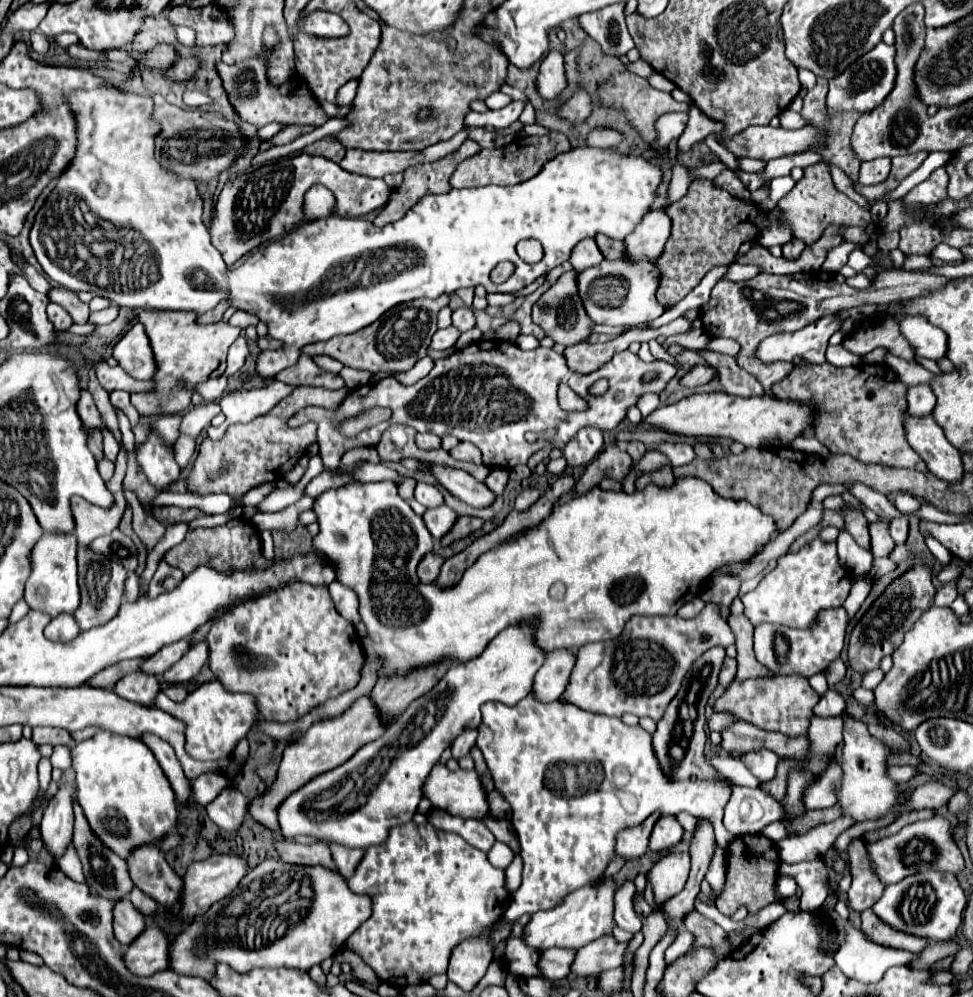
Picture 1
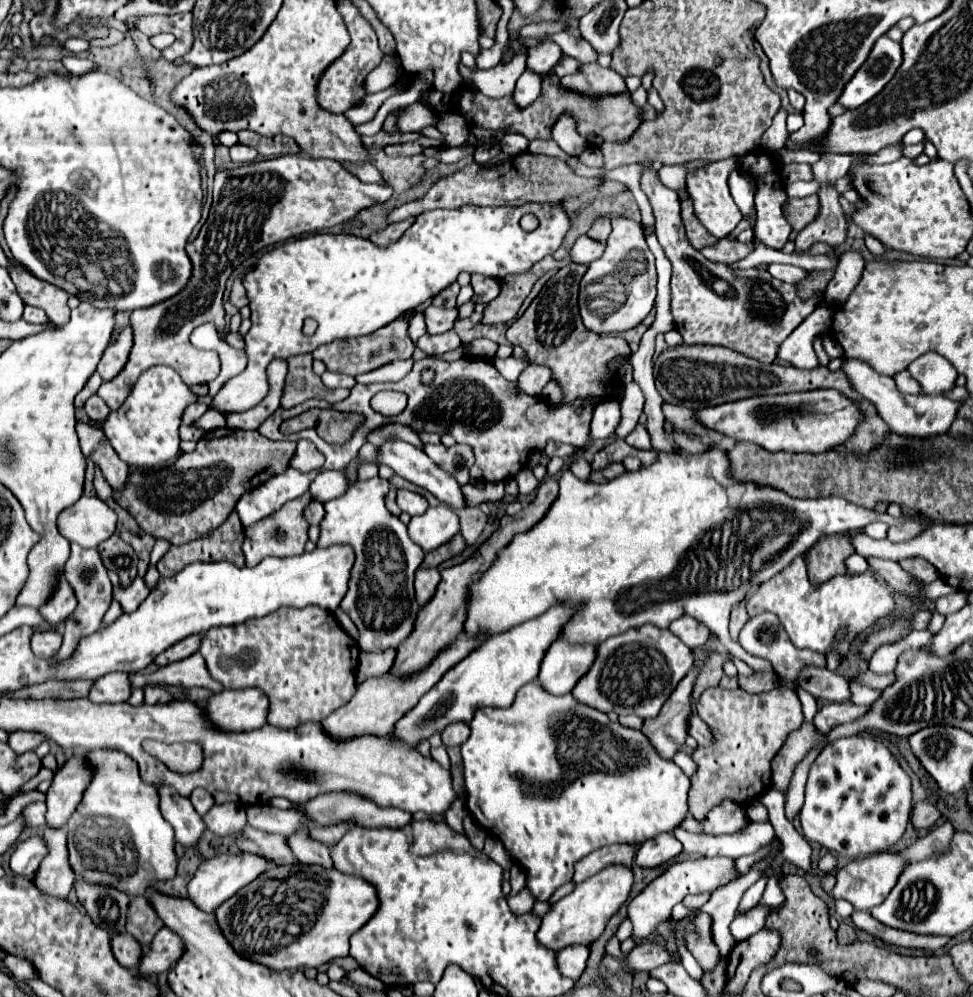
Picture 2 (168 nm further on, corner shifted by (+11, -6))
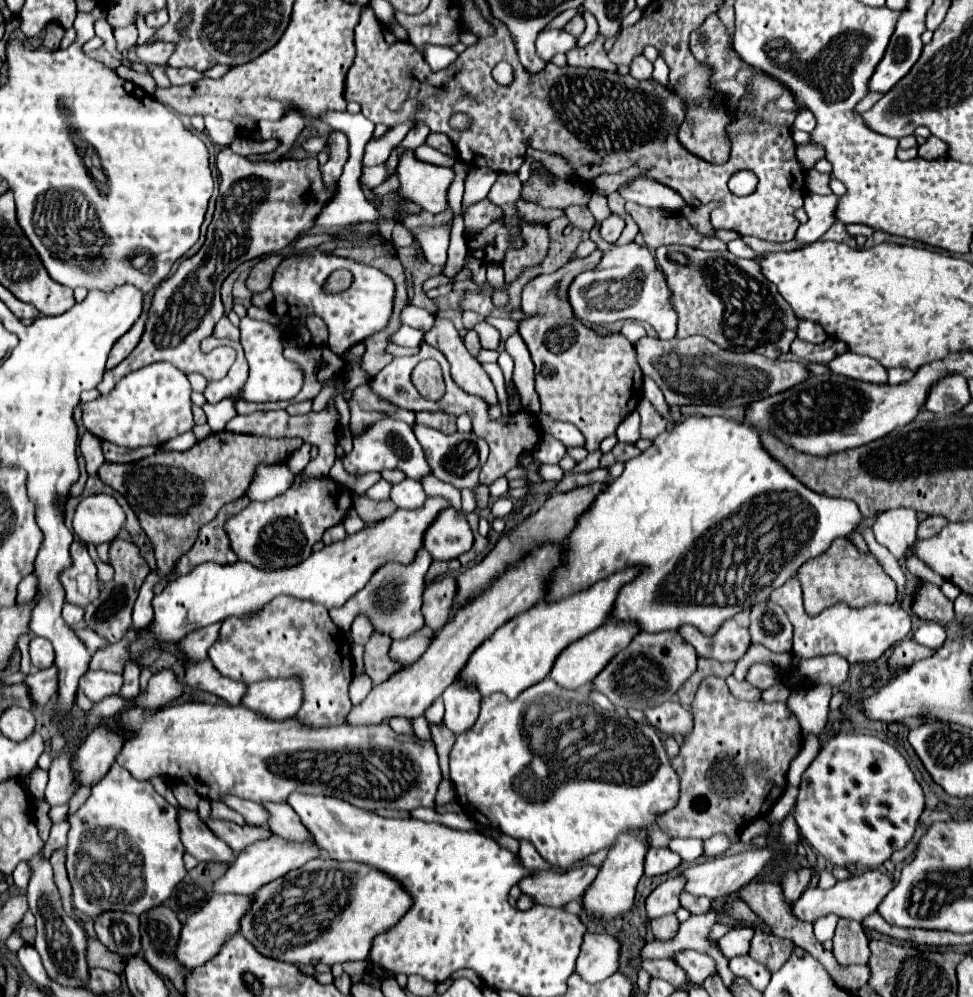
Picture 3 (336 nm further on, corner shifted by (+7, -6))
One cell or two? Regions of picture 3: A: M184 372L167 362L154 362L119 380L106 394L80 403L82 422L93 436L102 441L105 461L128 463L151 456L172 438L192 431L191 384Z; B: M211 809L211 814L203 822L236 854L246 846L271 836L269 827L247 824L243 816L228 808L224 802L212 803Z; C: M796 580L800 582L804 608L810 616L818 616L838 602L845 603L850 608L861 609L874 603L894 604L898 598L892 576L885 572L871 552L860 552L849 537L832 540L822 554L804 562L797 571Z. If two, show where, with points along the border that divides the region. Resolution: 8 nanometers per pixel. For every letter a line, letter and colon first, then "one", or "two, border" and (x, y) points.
A: two, border (102, 441), (108, 440), (124, 447), (154, 446), (157, 449)
B: two, border (210, 814), (212, 817), (231, 819), (239, 824), (246, 823)
C: one

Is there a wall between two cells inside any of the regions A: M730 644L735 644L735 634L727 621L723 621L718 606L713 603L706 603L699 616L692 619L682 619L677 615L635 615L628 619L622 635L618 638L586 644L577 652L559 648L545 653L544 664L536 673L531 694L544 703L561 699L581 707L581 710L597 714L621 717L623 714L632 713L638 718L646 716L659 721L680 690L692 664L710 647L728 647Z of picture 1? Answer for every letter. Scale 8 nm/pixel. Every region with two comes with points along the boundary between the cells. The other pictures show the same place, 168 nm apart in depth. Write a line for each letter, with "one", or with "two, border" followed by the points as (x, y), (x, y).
A: two, border (576, 652), (576, 661), (570, 674), (568, 685), (561, 698)

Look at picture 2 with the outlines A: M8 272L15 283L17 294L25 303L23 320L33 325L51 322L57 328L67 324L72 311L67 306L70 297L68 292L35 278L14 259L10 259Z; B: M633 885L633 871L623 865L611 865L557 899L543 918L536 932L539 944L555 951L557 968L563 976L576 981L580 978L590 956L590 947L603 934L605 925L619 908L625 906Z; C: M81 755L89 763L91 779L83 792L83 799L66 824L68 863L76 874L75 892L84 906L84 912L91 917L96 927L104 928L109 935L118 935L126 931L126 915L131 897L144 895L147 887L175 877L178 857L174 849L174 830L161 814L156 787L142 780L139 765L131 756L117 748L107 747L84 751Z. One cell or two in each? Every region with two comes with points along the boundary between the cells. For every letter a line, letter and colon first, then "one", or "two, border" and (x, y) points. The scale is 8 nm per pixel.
A: two, border (25, 305), (39, 307), (50, 321)
B: two, border (588, 946), (581, 943), (571, 944), (560, 947), (555, 951)
C: two, border (77, 880), (82, 878), (86, 882), (114, 886), (132, 896)

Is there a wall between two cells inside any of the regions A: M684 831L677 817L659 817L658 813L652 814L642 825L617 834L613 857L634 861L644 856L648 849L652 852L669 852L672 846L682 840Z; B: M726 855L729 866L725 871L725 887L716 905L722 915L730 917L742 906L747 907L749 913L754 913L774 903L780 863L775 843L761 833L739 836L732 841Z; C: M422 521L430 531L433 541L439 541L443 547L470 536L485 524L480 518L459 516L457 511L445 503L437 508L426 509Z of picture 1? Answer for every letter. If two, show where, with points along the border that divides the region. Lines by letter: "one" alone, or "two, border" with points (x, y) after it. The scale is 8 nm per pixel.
A: two, border (658, 816), (649, 835), (649, 848)
B: one
C: two, border (459, 516), (450, 529), (440, 541)

